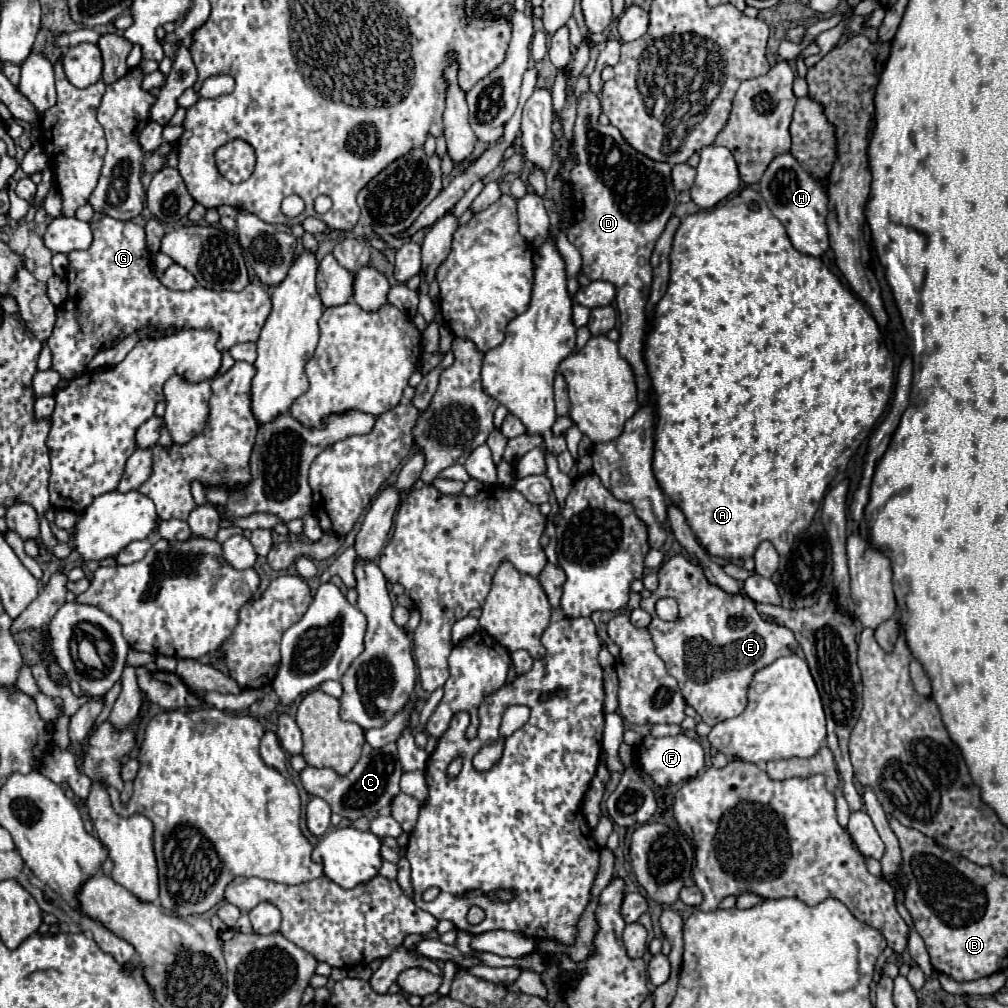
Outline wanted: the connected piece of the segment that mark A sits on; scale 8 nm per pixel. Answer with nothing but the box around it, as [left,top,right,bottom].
[645,188,895,560]

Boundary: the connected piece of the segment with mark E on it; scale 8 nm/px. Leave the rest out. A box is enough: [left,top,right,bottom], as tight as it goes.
[641,554,799,726]

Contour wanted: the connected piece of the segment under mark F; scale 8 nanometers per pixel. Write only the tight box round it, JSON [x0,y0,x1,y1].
[639,734,705,786]

